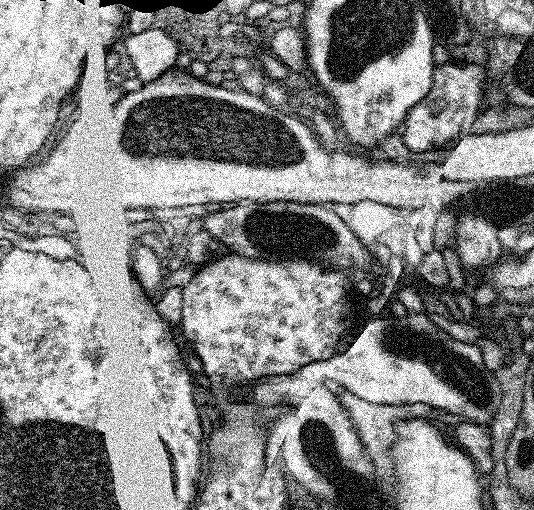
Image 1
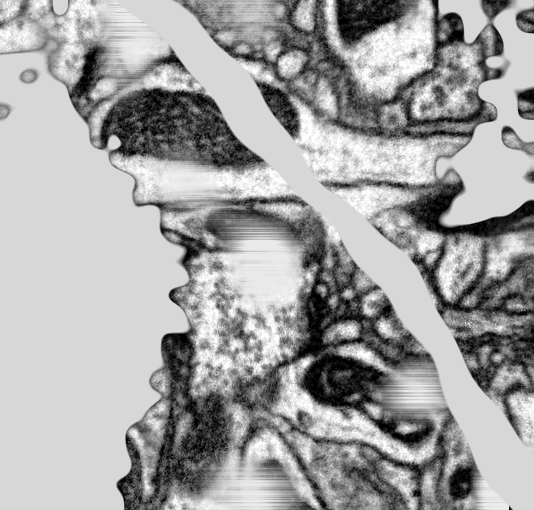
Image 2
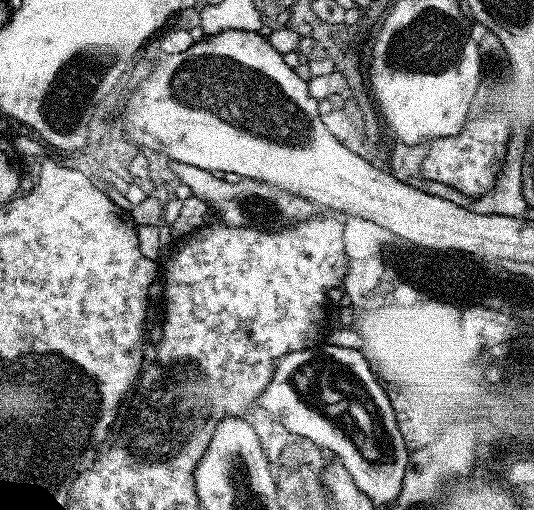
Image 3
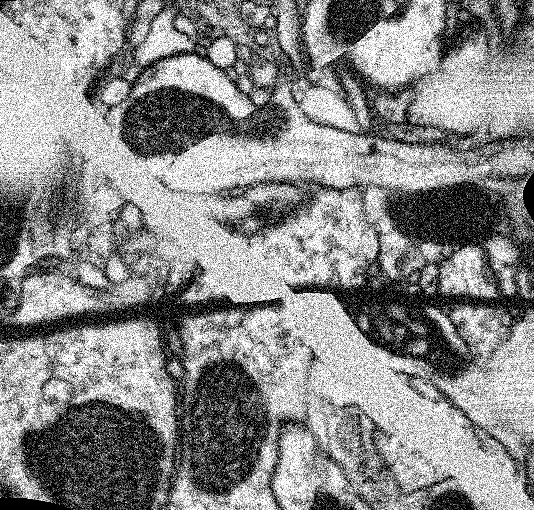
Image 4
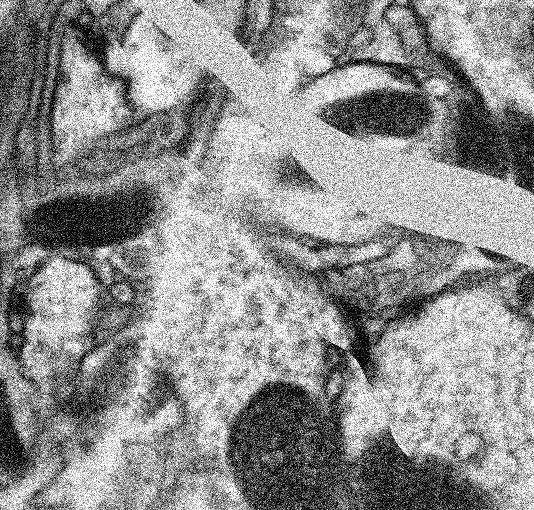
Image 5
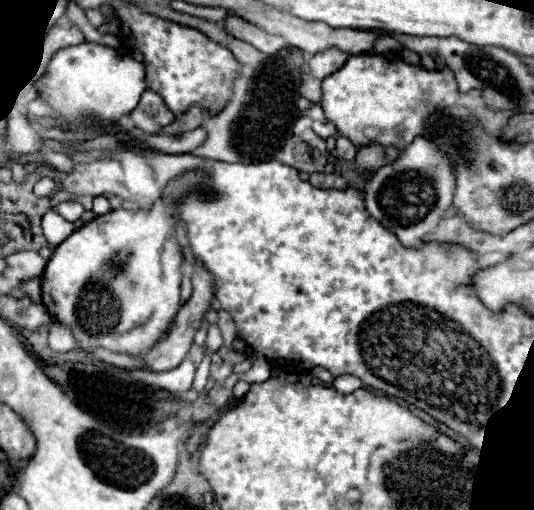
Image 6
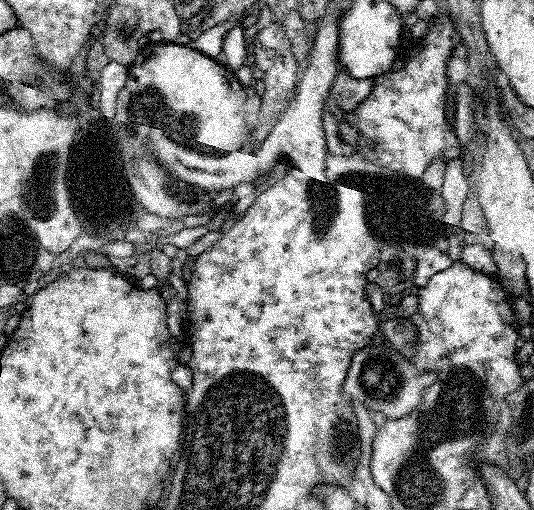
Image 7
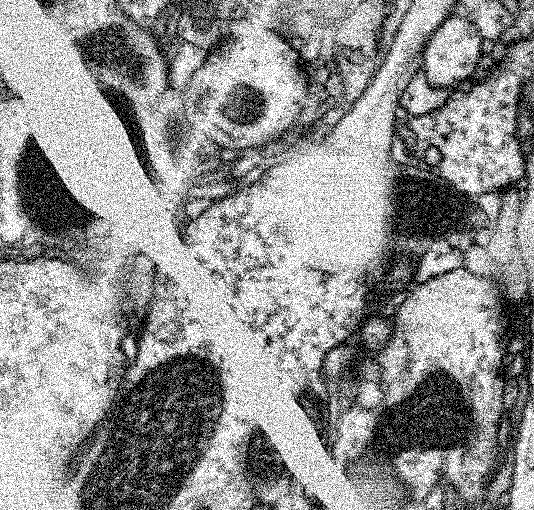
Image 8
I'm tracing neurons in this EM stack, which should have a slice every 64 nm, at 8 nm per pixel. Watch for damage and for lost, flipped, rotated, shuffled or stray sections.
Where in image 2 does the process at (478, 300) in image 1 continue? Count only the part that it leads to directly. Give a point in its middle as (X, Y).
(509, 249)

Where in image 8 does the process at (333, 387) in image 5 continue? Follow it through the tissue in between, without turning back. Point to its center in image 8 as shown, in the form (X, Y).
(130, 346)

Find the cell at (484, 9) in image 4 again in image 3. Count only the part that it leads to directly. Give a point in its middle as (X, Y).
(496, 72)

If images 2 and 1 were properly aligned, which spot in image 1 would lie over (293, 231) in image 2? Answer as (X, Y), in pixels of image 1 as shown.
(325, 235)

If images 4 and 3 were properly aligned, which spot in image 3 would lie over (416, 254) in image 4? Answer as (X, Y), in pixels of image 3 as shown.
(387, 294)

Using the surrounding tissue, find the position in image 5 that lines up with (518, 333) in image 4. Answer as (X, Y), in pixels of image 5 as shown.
(14, 367)

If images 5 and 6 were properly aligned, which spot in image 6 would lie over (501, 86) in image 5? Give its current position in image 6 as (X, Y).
(42, 402)

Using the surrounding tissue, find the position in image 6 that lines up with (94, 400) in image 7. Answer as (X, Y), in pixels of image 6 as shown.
(339, 479)

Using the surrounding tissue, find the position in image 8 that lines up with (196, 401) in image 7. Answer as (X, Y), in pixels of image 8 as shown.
(138, 378)

